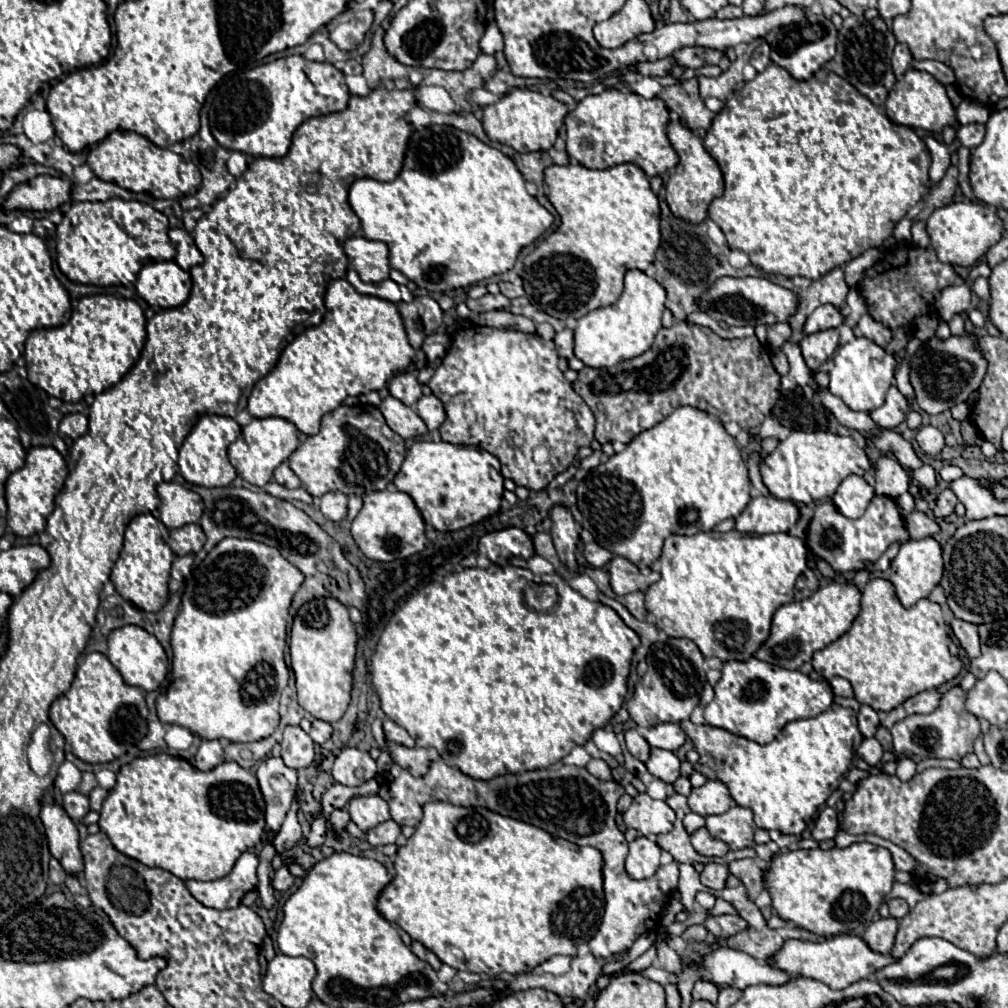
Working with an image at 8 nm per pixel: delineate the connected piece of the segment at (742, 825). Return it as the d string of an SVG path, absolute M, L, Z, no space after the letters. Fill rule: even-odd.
M732 806L728 812L718 816L706 816L708 832L726 842L730 850L740 850L746 846L756 846L754 842L754 820L752 810L742 806Z

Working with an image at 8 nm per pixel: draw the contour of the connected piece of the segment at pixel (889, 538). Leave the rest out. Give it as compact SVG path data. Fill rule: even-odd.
M874 496L870 506L866 508L862 518L848 520L840 516L832 502L824 502L814 506L814 518L806 530L806 546L812 554L824 558L834 572L858 572L864 570L868 564L876 562L892 542L906 542L908 532L904 528L904 520L896 510L896 502L888 496Z

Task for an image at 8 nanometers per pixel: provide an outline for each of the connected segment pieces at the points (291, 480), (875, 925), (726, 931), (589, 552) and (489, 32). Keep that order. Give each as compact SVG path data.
M286 462L280 464L280 466L276 468L274 478L276 478L278 484L282 484L282 486L286 486L286 488L300 488L300 486L302 486L300 478L290 470L290 466L288 466Z
M880 918L876 922L872 922L864 934L866 944L880 952L880 954L890 954L894 948L894 938L898 932L898 920L896 918Z
M726 914L724 916L708 916L704 922L704 928L708 930L710 936L722 940L722 938L748 930L748 922L740 916L726 916Z
M594 540L592 542L586 542L584 544L584 558L588 560L588 564L596 566L596 568L604 568L612 558L614 554L602 546L598 546Z
M494 20L488 22L488 28L486 28L486 32L484 32L482 40L480 40L480 48L482 48L482 52L486 52L486 54L502 52L502 48L504 48L504 38L502 38L502 32L500 32L500 28L496 26Z

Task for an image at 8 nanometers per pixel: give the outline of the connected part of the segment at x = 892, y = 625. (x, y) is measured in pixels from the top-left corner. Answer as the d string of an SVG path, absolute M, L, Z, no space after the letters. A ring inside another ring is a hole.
M876 578L862 590L860 604L862 612L852 628L814 654L812 666L822 678L842 676L850 682L860 704L890 712L918 692L938 688L960 674L962 662L948 650L946 620L936 602L920 600L914 608L904 608L894 586Z

